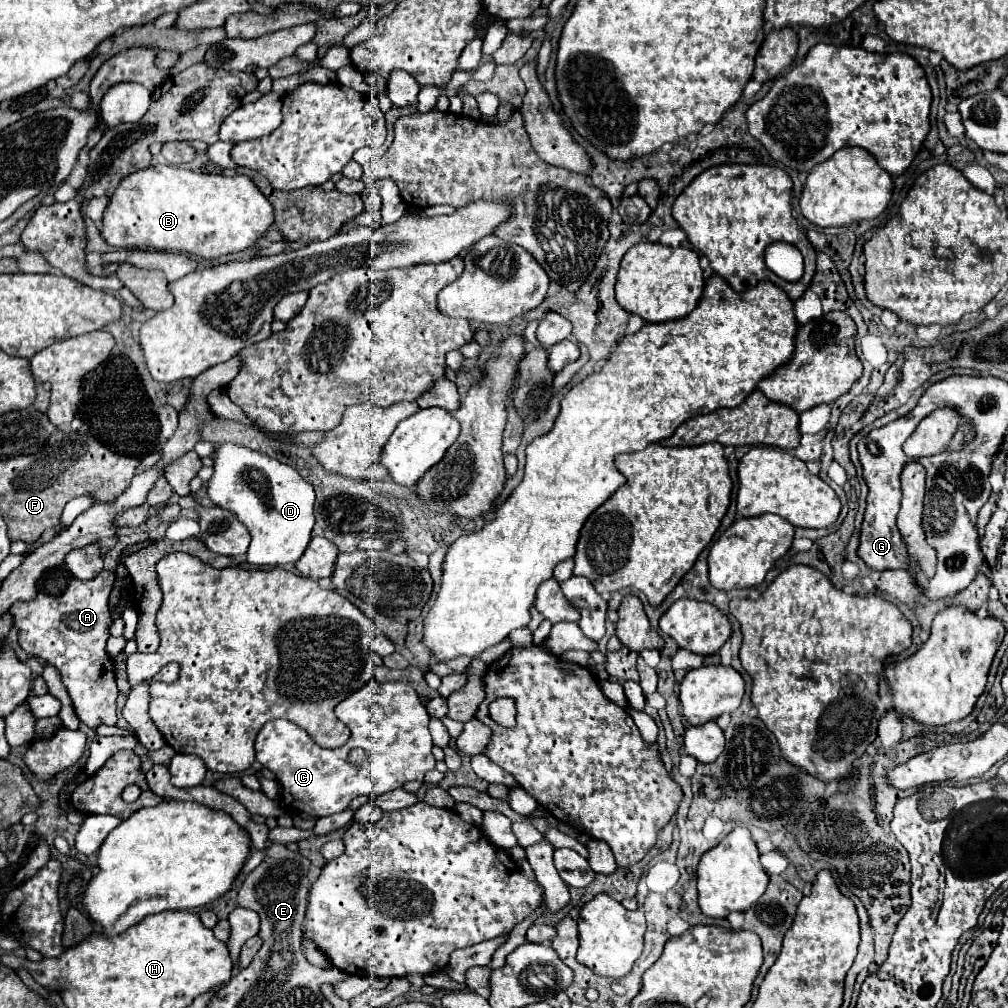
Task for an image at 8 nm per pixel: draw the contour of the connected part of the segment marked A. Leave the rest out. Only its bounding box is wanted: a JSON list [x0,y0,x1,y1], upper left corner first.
[10,571,118,729]

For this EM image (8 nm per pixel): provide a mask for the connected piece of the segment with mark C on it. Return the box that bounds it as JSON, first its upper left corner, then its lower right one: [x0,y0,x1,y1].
[256,679,434,817]

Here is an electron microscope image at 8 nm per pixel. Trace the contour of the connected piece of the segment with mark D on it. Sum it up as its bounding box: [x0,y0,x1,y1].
[208,443,314,567]

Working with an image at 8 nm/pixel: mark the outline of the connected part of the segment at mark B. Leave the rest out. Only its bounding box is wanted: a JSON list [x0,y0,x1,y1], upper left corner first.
[102,165,274,259]

